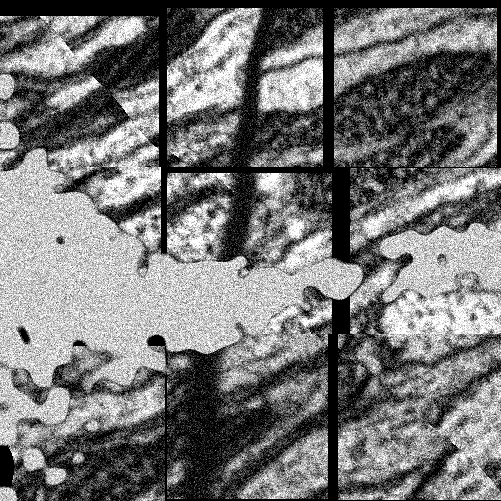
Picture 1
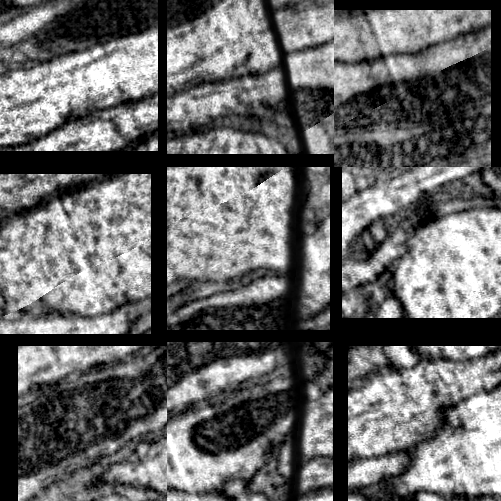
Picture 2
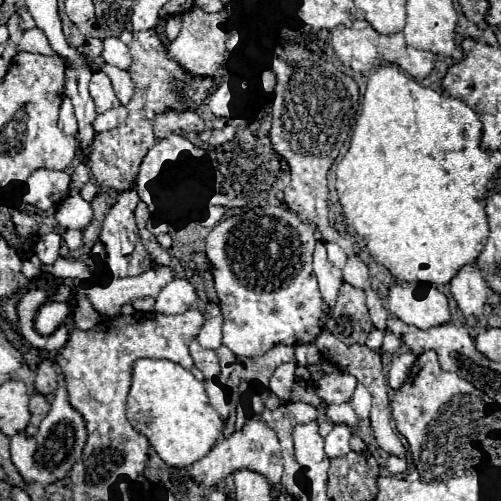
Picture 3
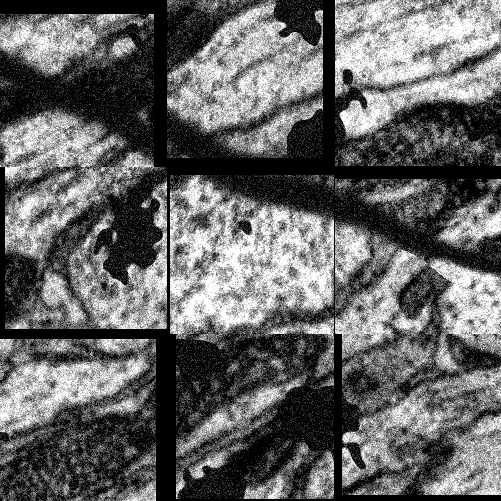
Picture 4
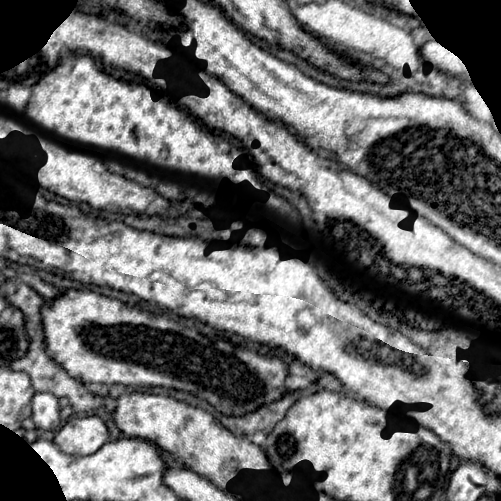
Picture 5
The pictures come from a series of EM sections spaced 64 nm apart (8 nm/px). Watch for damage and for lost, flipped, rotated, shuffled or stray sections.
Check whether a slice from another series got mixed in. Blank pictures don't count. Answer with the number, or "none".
3

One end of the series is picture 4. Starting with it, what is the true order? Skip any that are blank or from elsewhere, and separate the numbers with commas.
4, 2, 1, 5

